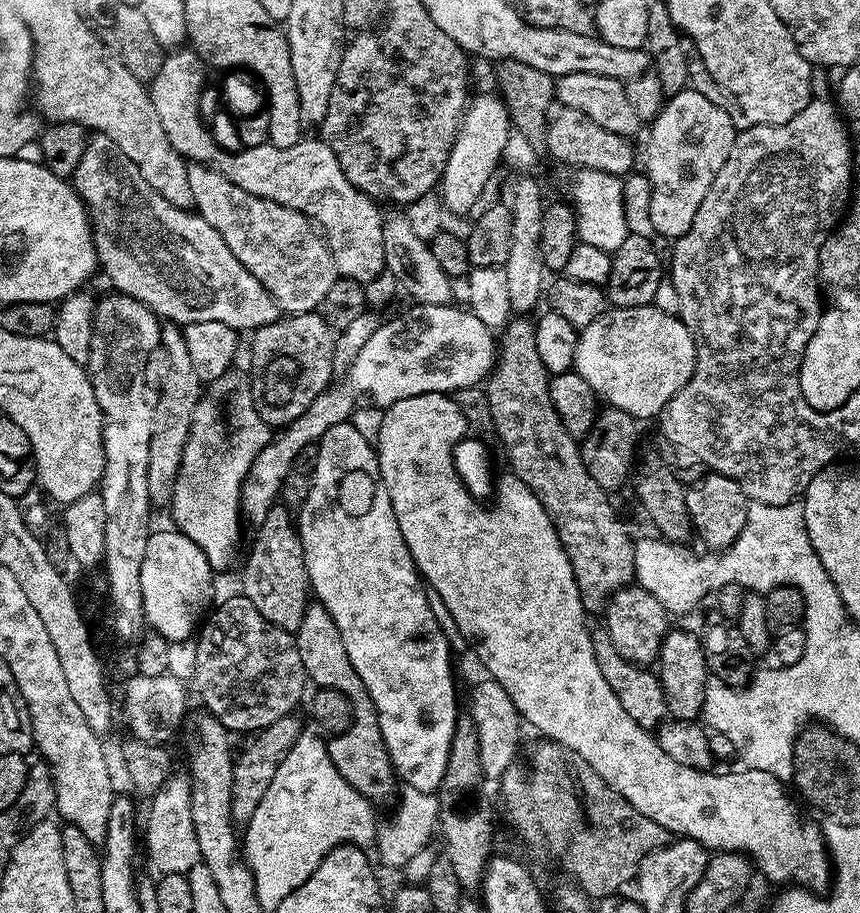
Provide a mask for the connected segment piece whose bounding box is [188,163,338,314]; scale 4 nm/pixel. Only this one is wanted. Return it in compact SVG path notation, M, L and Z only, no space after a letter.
M189 163L188 177L190 190L194 193L195 211L199 212L202 218L206 218L206 222L210 222L210 226L214 226L218 234L222 234L222 242L226 242L226 246L234 250L234 258L238 258L238 262L242 262L242 266L246 266L246 270L254 274L258 282L262 282L264 289L276 300L281 313L317 311L338 279L338 273L328 249L328 241L317 231L313 221L301 212L295 212L278 202L263 200L260 196L242 190L237 184L232 184L230 178L215 172L209 165Z

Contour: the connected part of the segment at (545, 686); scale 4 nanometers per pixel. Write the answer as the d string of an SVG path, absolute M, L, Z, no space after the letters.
M445 393L418 394L416 397L396 401L385 407L383 411L381 429L378 432L378 440L374 444L376 457L380 463L380 473L384 479L386 494L390 494L390 502L394 506L394 518L398 518L402 538L410 550L412 561L416 563L416 571L426 581L427 587L433 588L441 595L442 602L445 603L446 610L452 616L457 630L465 636L474 652L476 648L477 658L484 663L484 668L488 671L485 673L491 679L497 680L502 686L502 690L506 690L506 694L510 694L514 706L520 711L521 721L525 725L533 724L541 732L541 737L555 740L556 743L574 750L586 762L590 762L592 769L615 792L622 794L622 798L626 798L626 802L630 802L630 806L634 806L634 810L638 810L638 814L646 814L646 818L654 818L654 822L658 822L658 826L662 826L673 837L693 840L713 853L738 852L752 861L755 871L759 875L761 872L766 879L773 880L776 884L784 884L780 886L799 886L817 894L823 893L829 887L834 876L834 865L830 859L825 833L818 825L804 820L803 814L796 809L795 802L788 797L788 792L784 789L787 788L785 781L774 778L774 774L766 774L762 770L754 770L750 767L745 767L744 772L720 772L715 776L715 771L712 770L682 766L682 762L674 762L674 758L670 758L670 754L666 754L666 750L662 750L659 739L649 729L638 726L638 722L634 722L634 718L630 718L630 714L626 714L626 710L622 710L622 702L618 702L614 690L610 690L610 682L606 682L606 678L602 678L602 670L598 670L598 662L594 662L592 632L584 625L586 613L582 606L582 598L578 594L574 570L570 566L570 558L566 558L566 550L562 546L556 528L552 525L551 518L546 514L542 502L538 502L538 498L529 490L526 482L522 482L517 476L505 474L501 480L499 477L495 481L494 499L491 501L492 508L483 508L485 505L473 497L457 480L456 472L452 468L454 443L452 428L463 429L465 422L453 397Z

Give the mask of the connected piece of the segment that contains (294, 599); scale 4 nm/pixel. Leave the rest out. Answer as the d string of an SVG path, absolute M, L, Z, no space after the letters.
M277 502L262 524L254 528L254 534L256 537L252 540L248 561L244 564L242 595L254 604L266 621L295 634L302 626L302 618L310 603L308 571L297 521L283 502Z

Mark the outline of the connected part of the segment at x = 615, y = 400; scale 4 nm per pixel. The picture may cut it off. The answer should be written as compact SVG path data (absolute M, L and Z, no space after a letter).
M647 304L637 308L609 307L590 326L581 329L572 368L607 405L643 420L663 412L670 398L693 376L695 365L693 331L675 313Z

